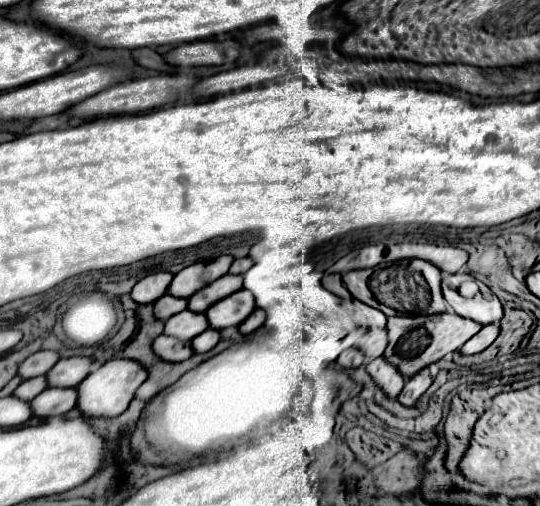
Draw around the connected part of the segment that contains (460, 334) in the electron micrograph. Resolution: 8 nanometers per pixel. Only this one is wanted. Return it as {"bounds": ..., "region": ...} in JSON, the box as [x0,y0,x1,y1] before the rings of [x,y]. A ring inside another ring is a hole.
{"bounds":[386,313,482,379],"region":[[[440,313],[440,315],[418,315],[418,317],[388,317],[388,323],[386,323],[386,331],[388,331],[388,347],[394,347],[390,353],[388,353],[388,361],[392,365],[398,367],[400,375],[404,375],[406,379],[410,379],[412,375],[416,375],[420,369],[424,369],[426,365],[430,363],[436,363],[438,359],[442,359],[446,353],[452,353],[452,351],[458,351],[472,335],[476,335],[478,331],[482,329],[480,323],[476,321],[470,321],[470,319],[464,319],[456,313]],[[416,335],[416,339],[408,341],[408,349],[406,353],[396,353],[396,343],[400,339],[406,339],[406,337],[412,337]],[[410,343],[416,343],[414,349],[410,349]]]}

